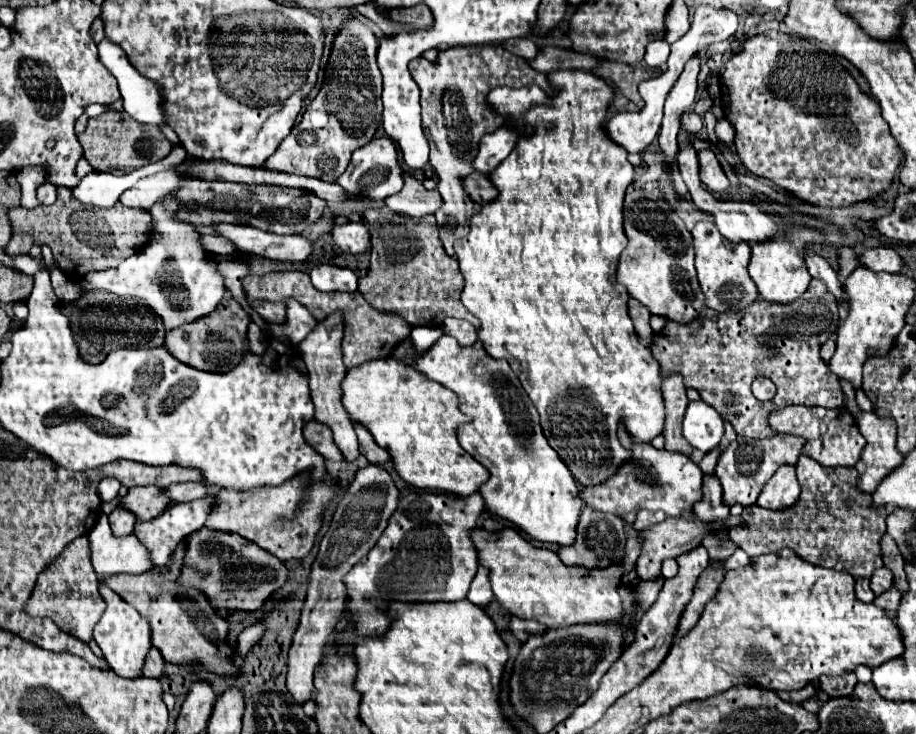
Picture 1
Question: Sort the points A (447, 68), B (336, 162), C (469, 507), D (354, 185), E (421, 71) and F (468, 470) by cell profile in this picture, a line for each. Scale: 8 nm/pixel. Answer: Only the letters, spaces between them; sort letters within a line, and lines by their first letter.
A E
B
C
D
F

